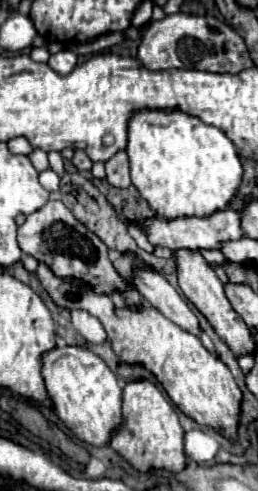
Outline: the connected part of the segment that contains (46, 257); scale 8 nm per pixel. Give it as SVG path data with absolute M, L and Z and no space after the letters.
M48 201L44 207L26 217L26 221L18 227L18 245L22 253L32 255L40 263L46 263L52 269L52 273L60 279L64 277L80 279L88 283L92 291L104 295L122 291L126 295L126 307L132 311L138 311L144 305L140 293L132 287L132 283L114 269L108 257L110 255L108 247L92 231L88 231L60 201Z

